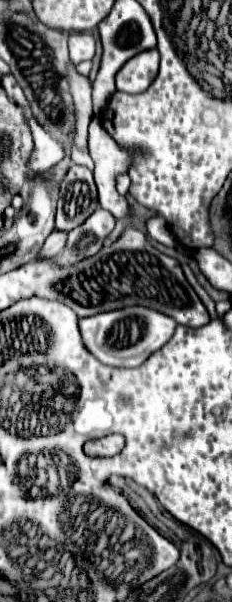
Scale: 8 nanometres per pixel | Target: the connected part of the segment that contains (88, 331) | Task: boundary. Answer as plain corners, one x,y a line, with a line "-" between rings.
132,305
126,309
116,309
110,313
98,313
94,317
80,319
80,333
86,349
102,363
114,367
138,367
174,335
176,325
178,323
172,317
166,317
156,309

